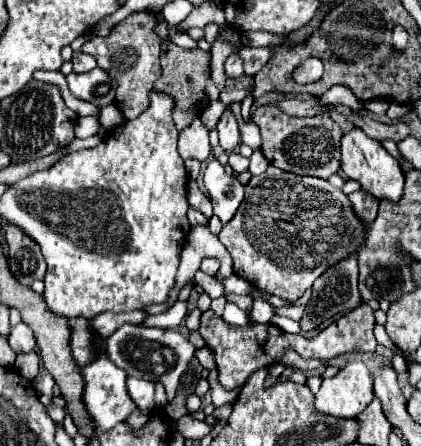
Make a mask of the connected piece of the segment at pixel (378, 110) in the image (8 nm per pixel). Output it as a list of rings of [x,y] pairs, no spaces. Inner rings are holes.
[[[371,99],[371,101],[363,103],[363,107],[369,109],[369,111],[373,111],[375,115],[385,115],[387,109],[389,109],[389,105],[391,105],[391,101],[383,101],[383,99]]]

